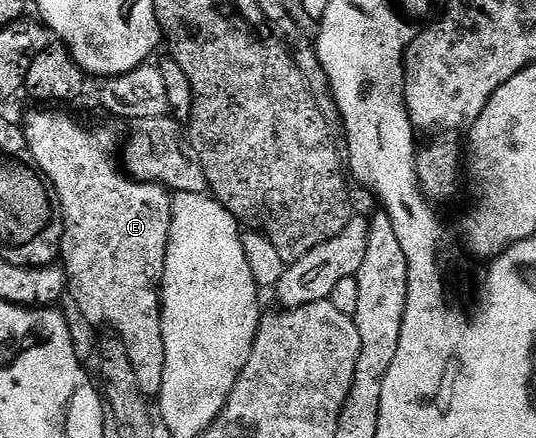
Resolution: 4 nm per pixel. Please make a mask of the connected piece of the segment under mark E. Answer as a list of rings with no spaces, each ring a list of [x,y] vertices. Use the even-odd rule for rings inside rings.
[[[31,110],[21,126],[33,152],[33,160],[37,160],[41,172],[45,172],[53,184],[63,209],[61,265],[67,276],[69,298],[71,294],[85,321],[108,326],[107,330],[124,342],[141,392],[146,396],[157,396],[165,376],[161,291],[171,231],[172,191],[158,182],[137,182],[121,172],[114,140],[103,130],[82,126],[63,110]]]

